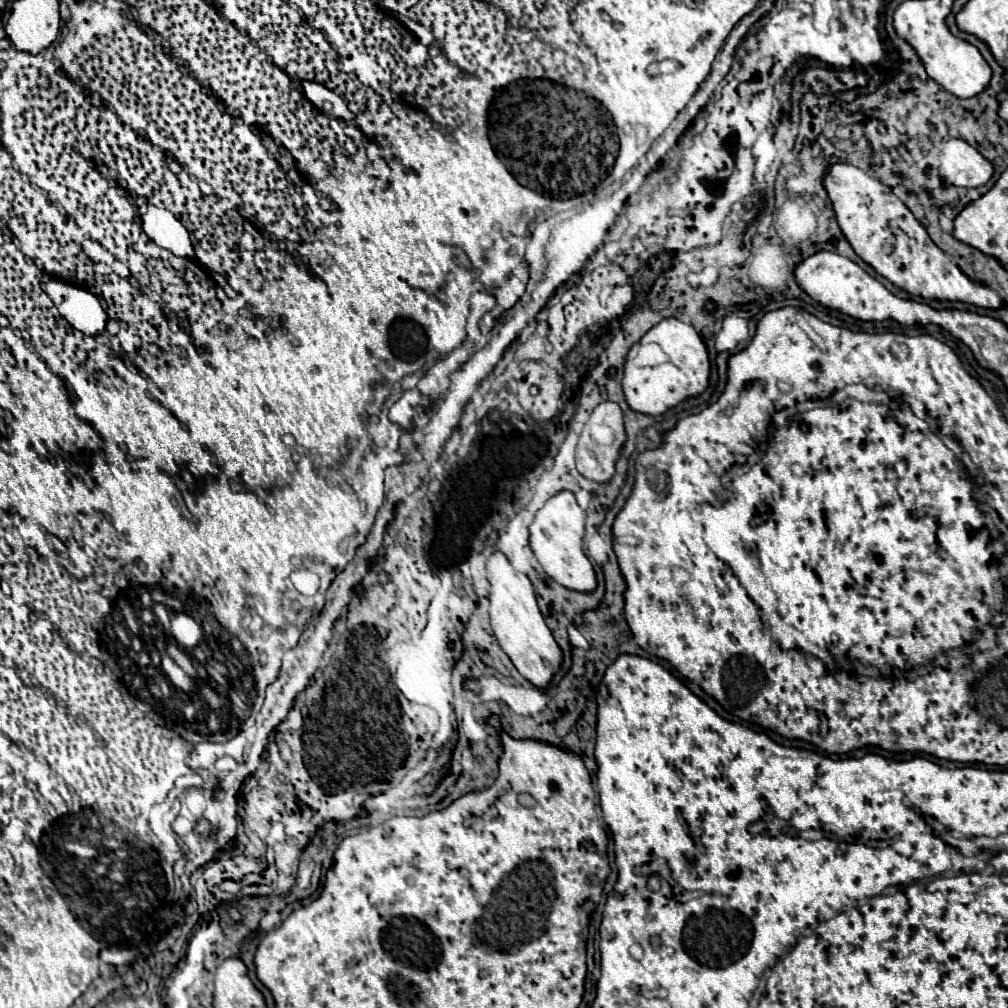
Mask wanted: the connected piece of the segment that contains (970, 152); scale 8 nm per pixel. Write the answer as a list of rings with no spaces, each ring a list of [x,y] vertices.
[[[964,139],[940,143],[940,173],[960,187],[986,185],[994,175],[994,165]]]

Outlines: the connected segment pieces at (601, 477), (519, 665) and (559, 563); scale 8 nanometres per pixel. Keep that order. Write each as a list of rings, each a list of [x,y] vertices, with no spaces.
[[[604,401],[600,403],[586,427],[584,427],[584,433],[580,437],[580,443],[576,447],[576,467],[578,471],[590,479],[590,481],[596,481],[596,483],[610,483],[610,479],[614,477],[616,473],[616,461],[620,457],[620,451],[626,443],[626,431],[624,431],[624,419],[622,419],[622,411],[618,407],[618,403],[612,403],[612,401]]]
[[[494,553],[488,559],[486,571],[490,581],[490,623],[500,647],[512,659],[520,675],[524,675],[532,685],[540,689],[548,687],[554,673],[562,665],[564,653],[536,605],[536,593],[530,579],[524,573],[518,573],[502,553]]]
[[[560,491],[554,495],[538,513],[530,527],[530,547],[548,573],[550,579],[560,583],[566,589],[580,591],[580,593],[592,593],[598,585],[596,571],[582,549],[582,537],[584,537],[584,513],[576,503],[574,493]]]

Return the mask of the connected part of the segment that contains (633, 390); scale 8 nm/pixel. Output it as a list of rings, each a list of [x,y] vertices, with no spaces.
[[[662,319],[628,353],[624,365],[624,397],[632,411],[644,415],[662,415],[688,397],[706,391],[710,379],[708,349],[692,325],[680,319]]]

